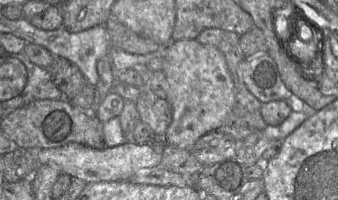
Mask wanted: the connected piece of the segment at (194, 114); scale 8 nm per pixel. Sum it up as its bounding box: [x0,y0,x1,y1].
[164,40,235,150]

